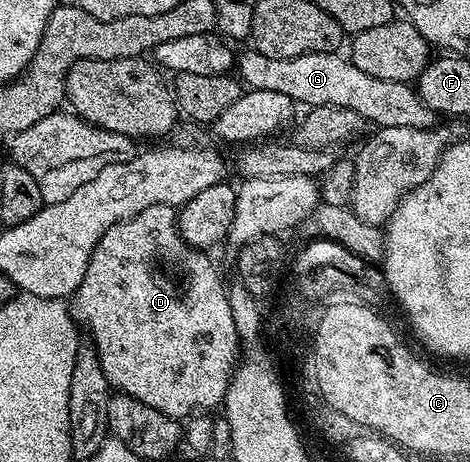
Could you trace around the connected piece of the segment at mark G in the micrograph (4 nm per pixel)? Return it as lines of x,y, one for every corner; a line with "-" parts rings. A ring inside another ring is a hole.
247,48
236,58
236,74
251,90
264,92
280,92
280,96
288,96
295,104
303,107
339,106
352,108
367,123
381,128
424,128
435,125
436,115
428,104
418,95
411,83
396,80
376,80
376,76
368,76
361,68
350,61
349,57
335,52
312,52
295,58
277,58
264,56
258,50

